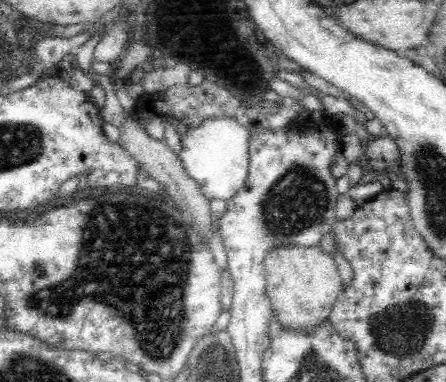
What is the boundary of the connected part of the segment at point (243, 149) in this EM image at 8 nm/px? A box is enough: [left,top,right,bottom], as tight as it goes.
[178,118,249,201]

